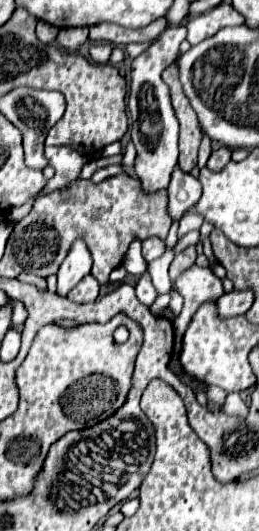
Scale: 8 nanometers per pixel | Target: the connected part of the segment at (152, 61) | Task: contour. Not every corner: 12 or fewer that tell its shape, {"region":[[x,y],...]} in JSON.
{"region":[[185,25],[165,29],[131,63],[135,173],[145,191],[169,185],[179,121],[161,73]]}

